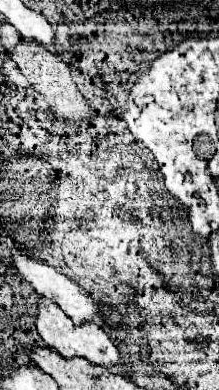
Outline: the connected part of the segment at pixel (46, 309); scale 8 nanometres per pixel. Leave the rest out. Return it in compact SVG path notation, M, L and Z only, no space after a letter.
M40 300L38 302L38 316L36 316L36 330L40 334L40 338L58 354L62 354L64 358L86 358L92 364L98 366L120 366L120 352L116 348L116 344L108 338L108 334L102 330L102 326L94 324L94 322L84 322L80 326L72 324L72 320L58 308L54 306L54 302L50 300Z

